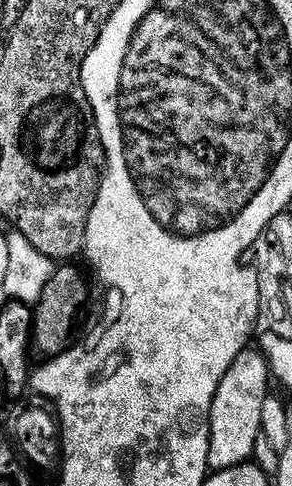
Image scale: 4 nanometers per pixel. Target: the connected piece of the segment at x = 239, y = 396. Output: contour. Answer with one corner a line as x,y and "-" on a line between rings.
252,347
244,348
222,375
208,412
208,463
213,470
247,461
258,442
252,438

